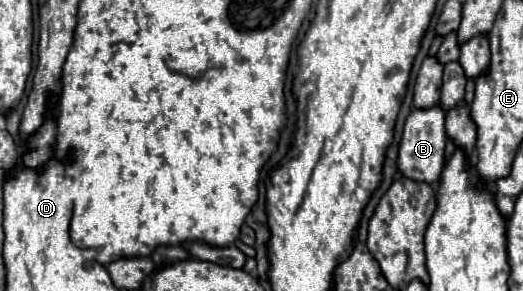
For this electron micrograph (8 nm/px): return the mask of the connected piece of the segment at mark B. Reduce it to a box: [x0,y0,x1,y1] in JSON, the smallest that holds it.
[397,104,447,184]

